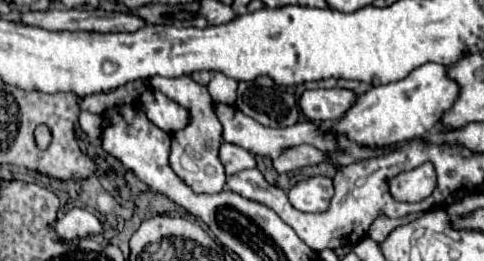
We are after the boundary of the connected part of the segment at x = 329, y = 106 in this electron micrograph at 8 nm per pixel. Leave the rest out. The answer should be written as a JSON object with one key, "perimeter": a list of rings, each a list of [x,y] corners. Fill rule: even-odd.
{"perimeter":[[[315,89],[303,91],[299,97],[299,107],[309,121],[337,121],[355,101],[353,91],[347,89]]]}

